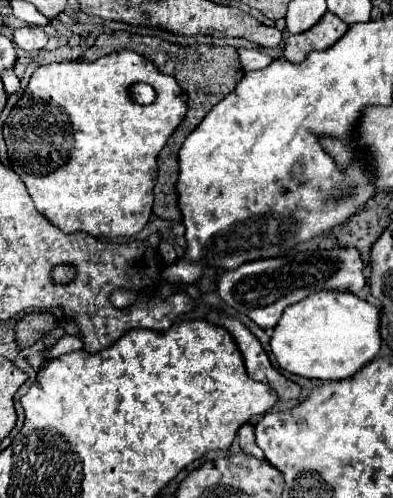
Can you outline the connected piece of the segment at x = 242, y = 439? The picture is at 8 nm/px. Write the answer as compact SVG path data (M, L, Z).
M243 424L239 428L239 444L243 448L245 454L251 454L251 456L259 456L263 458L263 452L257 448L255 444L255 434L253 434L253 426L251 424Z

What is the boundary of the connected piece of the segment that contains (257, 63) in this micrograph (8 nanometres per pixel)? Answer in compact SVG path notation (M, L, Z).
M239 50L239 60L243 70L261 70L271 64L271 56L259 50Z

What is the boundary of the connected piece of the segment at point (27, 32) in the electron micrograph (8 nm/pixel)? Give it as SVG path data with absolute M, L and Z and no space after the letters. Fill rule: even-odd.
M21 26L15 30L15 44L27 52L39 52L47 44L47 34L39 26Z

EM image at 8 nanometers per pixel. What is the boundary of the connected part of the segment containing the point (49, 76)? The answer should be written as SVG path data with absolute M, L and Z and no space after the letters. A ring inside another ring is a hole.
M121 50L121 52L111 52L95 62L61 62L61 64L45 64L39 66L31 80L27 90L23 92L23 96L19 98L19 102L15 104L15 108L9 112L5 124L3 124L3 138L7 144L7 152L9 152L9 160L11 160L11 168L19 174L19 178L25 182L35 208L51 220L51 224L55 224L59 230L63 230L65 234L75 234L75 232L87 232L93 238L133 238L139 230L143 230L143 226L147 224L149 216L151 216L151 206L153 206L153 186L155 186L155 178L157 178L157 154L159 150L167 144L169 136L173 134L173 130L179 126L179 122L183 120L183 112L187 112L187 98L181 92L179 84L175 82L173 76L165 76L161 74L151 62L147 62L143 56L131 52L131 50ZM133 82L147 82L155 88L155 100L149 106L137 104L129 98L129 86Z

